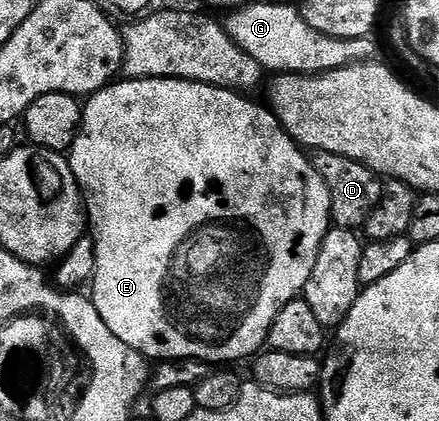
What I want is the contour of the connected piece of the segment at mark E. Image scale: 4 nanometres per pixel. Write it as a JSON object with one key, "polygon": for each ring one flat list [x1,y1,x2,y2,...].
{"polygon":[[127,78,117,79,109,83,108,87,100,92,94,92,87,97,82,108,82,119,80,121,80,132,76,135,70,149,70,163,74,178,80,184,80,191,84,194,84,207,90,225,90,238,94,242,94,254,96,255,96,269,90,281,90,299,92,305,102,314,102,322,110,330,114,330,116,337,126,346,138,350,152,362,171,362,173,360,202,360,209,366,232,366,235,360,247,361,255,357,267,345,268,331,278,318,278,310,286,306,291,300,297,299,303,293,304,288,310,282,310,274,314,274,314,262,318,262,318,250,322,250,322,242,326,238,329,228,333,227,332,207,330,206,330,190,326,190,326,182,314,170,311,159,306,155,305,149,293,140,291,134,278,122,278,118,272,113,271,108,263,103,255,104,248,100,247,95,230,88,216,88,213,84,199,84,193,80,130,80]]}

